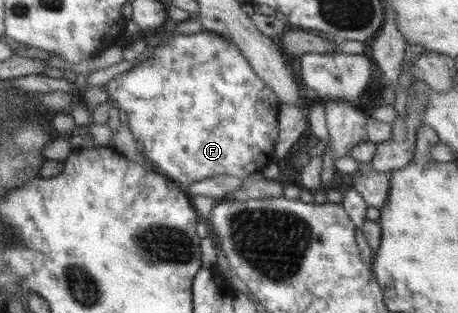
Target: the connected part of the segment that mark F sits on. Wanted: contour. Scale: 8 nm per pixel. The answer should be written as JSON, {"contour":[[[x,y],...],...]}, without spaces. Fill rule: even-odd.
{"contour":[[[214,32],[173,34],[165,44],[155,48],[151,57],[135,62],[103,88],[107,90],[109,102],[125,111],[128,128],[143,145],[142,154],[149,163],[183,189],[194,181],[214,175],[248,177],[261,171],[273,157],[280,105],[275,92],[255,75],[234,43]]]}

